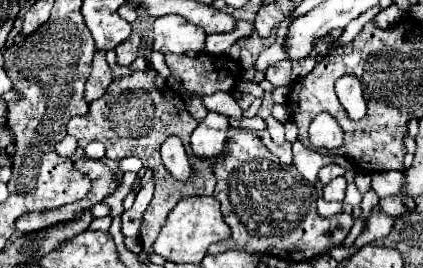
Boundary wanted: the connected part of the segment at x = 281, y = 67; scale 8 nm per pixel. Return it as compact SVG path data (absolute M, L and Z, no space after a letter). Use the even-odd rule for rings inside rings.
M289 60L275 62L273 66L267 68L265 78L267 78L269 82L273 82L275 88L279 88L279 86L289 86L289 84L291 84L291 62L289 62Z

